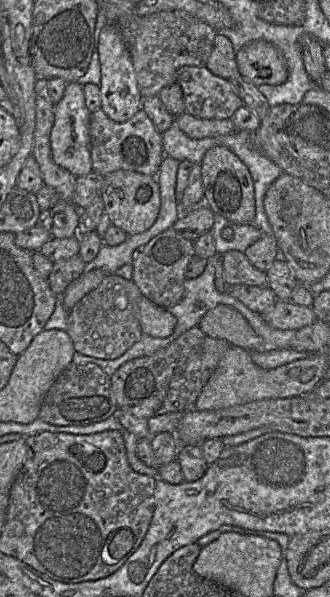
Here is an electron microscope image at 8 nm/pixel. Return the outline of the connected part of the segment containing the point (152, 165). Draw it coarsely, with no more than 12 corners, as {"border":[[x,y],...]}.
{"border":[[143,109],[117,123],[90,115],[93,172],[156,177],[161,133]]}

